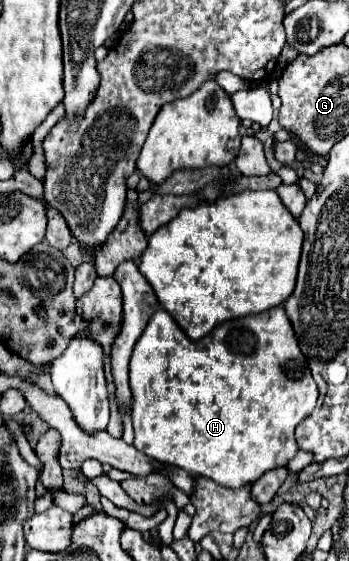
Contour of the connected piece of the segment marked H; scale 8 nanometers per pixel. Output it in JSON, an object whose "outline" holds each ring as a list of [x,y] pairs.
{"outline":[[[282,306],[266,310],[266,312],[258,314],[258,316],[246,316],[246,318],[240,318],[240,320],[224,322],[224,324],[216,326],[212,334],[200,338],[198,342],[190,340],[182,332],[182,328],[178,328],[174,318],[166,310],[160,308],[150,318],[150,322],[146,324],[142,336],[138,338],[138,342],[134,346],[132,360],[130,360],[130,390],[132,390],[134,448],[138,448],[140,452],[144,452],[148,458],[152,458],[156,462],[166,462],[166,464],[178,466],[178,468],[190,472],[192,476],[206,476],[206,478],[210,478],[216,484],[226,486],[226,488],[242,488],[246,484],[254,484],[266,472],[286,466],[294,458],[294,454],[298,452],[298,446],[296,446],[296,440],[294,440],[294,430],[304,418],[308,418],[312,414],[312,410],[316,406],[316,400],[318,400],[316,382],[314,382],[314,378],[310,374],[306,358],[302,356],[302,352],[298,348],[298,340],[294,336],[294,330],[292,330],[290,320],[288,320]]]}

